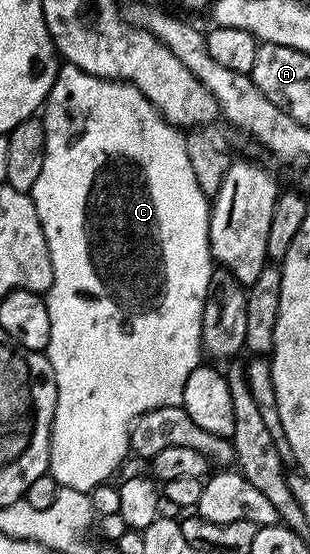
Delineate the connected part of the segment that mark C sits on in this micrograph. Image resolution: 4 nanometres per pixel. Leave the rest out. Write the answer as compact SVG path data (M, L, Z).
M62 65L59 66L58 76L48 93L40 118L46 130L44 165L40 169L40 177L36 177L36 185L32 185L32 189L28 194L31 201L36 205L36 217L40 217L40 225L44 229L44 241L48 241L48 253L52 257L52 285L44 293L44 298L48 305L48 321L52 321L52 333L48 333L48 345L44 354L50 360L52 369L56 373L56 389L58 392L56 393L56 413L54 414L52 433L50 434L50 469L48 473L58 483L59 488L67 487L68 489L76 489L89 493L94 487L99 487L100 484L113 480L115 478L113 476L114 470L125 461L126 455L129 456L131 454L130 424L152 409L182 406L184 385L188 382L188 373L192 373L192 369L196 369L203 362L201 318L204 315L205 298L208 297L209 281L216 268L214 254L210 252L210 209L212 203L204 193L204 189L200 189L200 181L196 181L196 169L192 169L192 157L188 157L186 135L179 128L169 123L167 119L164 119L162 114L152 105L152 101L148 101L148 97L144 97L144 93L140 93L138 87L125 81L101 79L92 73L84 73L84 69L79 67Z

